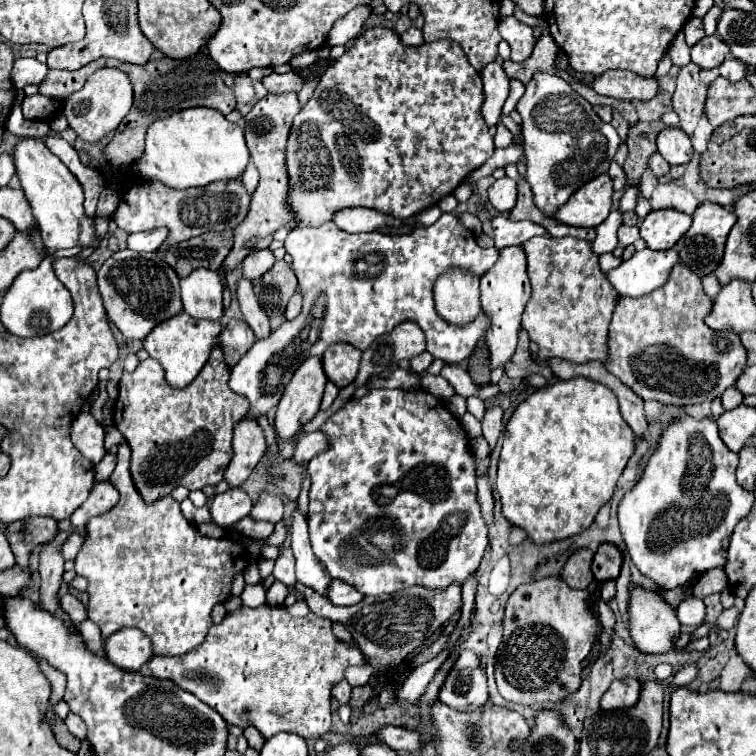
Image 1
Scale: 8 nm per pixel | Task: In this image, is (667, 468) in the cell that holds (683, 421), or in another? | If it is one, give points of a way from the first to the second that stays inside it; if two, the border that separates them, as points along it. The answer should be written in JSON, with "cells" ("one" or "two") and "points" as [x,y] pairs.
{"cells":"one","points":[[665,457]]}

